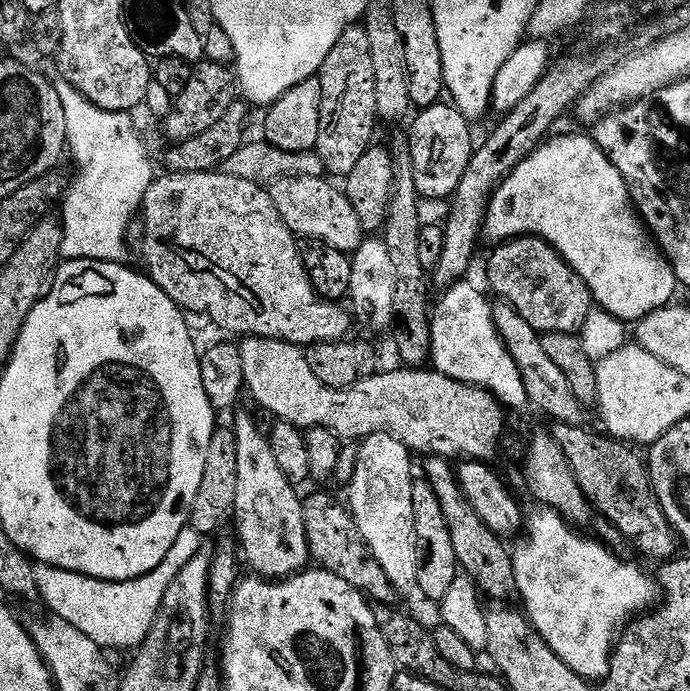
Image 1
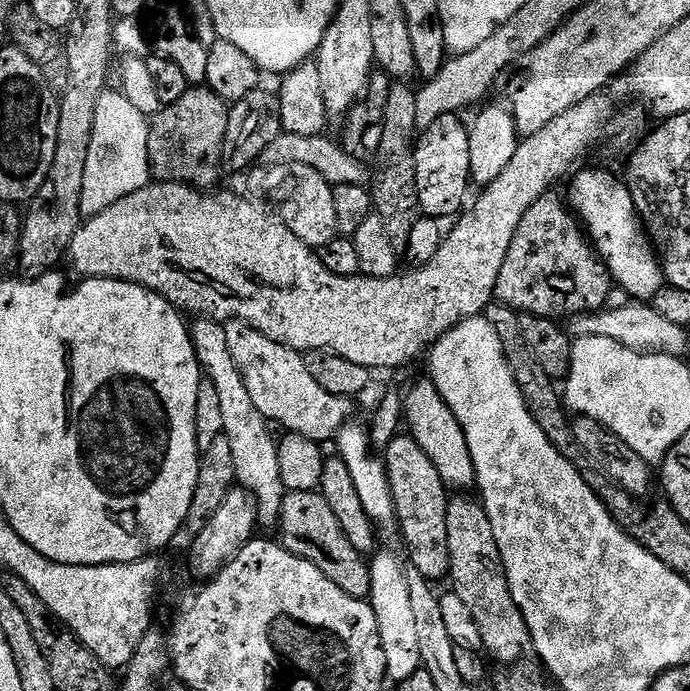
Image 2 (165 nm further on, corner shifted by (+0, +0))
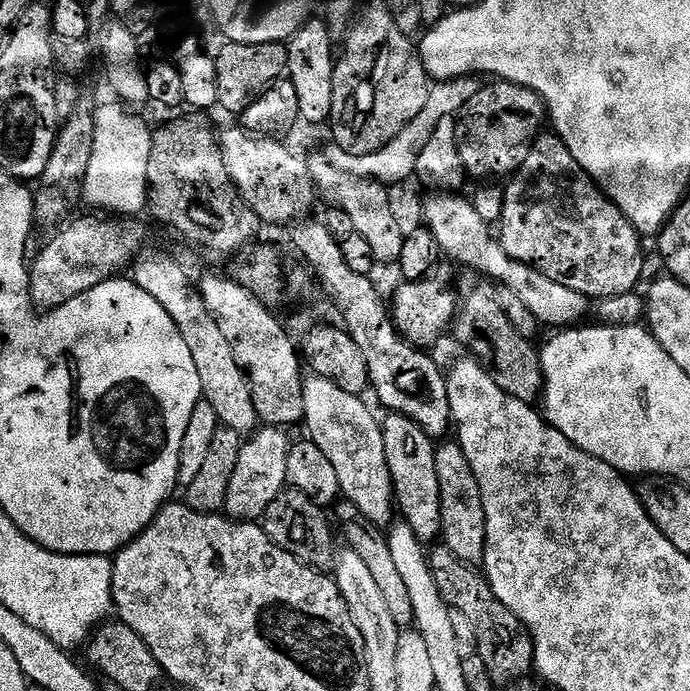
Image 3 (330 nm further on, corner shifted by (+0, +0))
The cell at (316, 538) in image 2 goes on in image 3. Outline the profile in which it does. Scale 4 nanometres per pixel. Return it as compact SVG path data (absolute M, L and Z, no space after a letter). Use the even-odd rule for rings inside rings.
M285 487L284 491L266 506L266 514L262 518L264 533L276 543L282 550L286 550L294 558L298 558L309 568L315 568L318 572L327 573L335 569L338 547L334 534L333 525L330 523L330 516L325 509L319 508L306 494L298 490ZM328 520L329 524L328 525ZM332 527L332 528L331 528Z

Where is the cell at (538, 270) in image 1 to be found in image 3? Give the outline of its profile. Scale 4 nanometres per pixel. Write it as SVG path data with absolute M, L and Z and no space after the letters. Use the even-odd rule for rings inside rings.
M555 134L537 136L536 141L532 143L532 149L526 162L522 162L520 169L507 181L504 188L502 218L498 225L498 239L500 245L506 250L506 254L510 254L510 258L546 274L546 278L554 278L554 282L559 282L561 286L570 286L570 290L578 290L578 294L587 296L593 301L605 300L607 296L614 294L637 291L636 283L643 278L644 272L646 273L646 247L644 248L645 241L640 233L626 218L626 214L622 214L622 210L618 210L618 206L614 206L612 199L592 181L590 174L586 174L586 170L582 170L582 166L578 166L578 162L574 162L574 154L570 154L570 150L566 150L566 142L562 142L562 138Z

